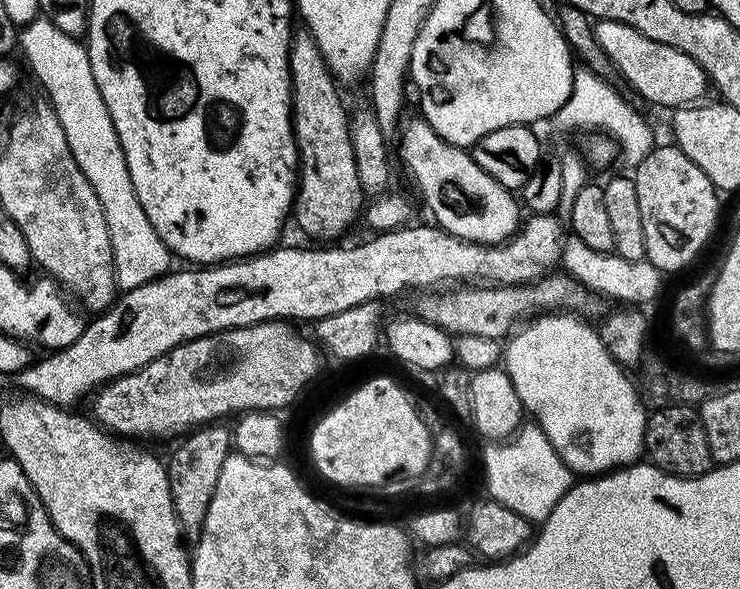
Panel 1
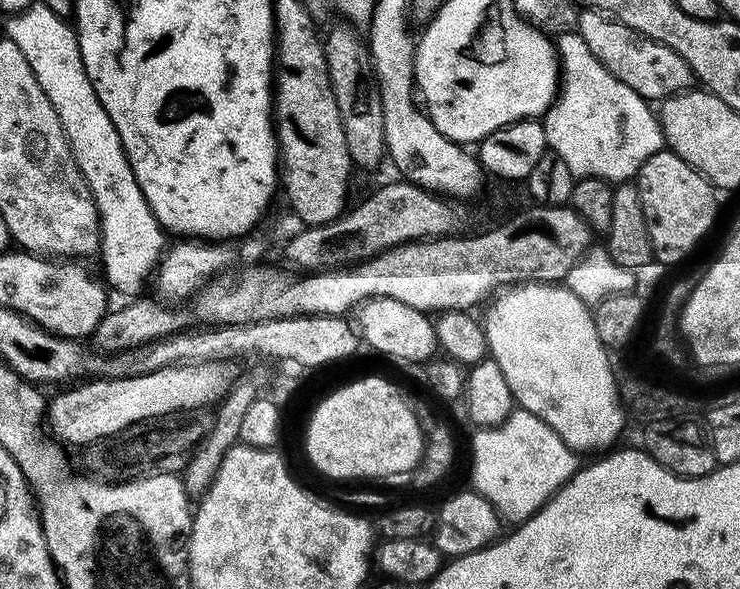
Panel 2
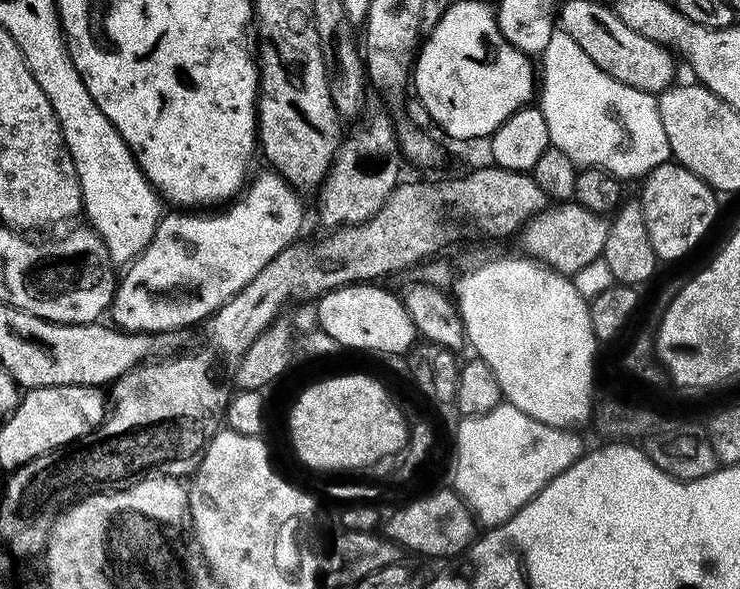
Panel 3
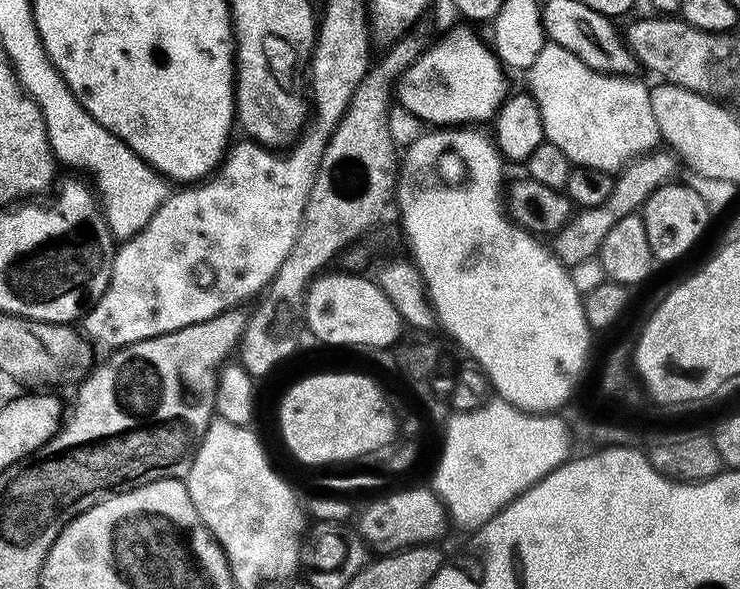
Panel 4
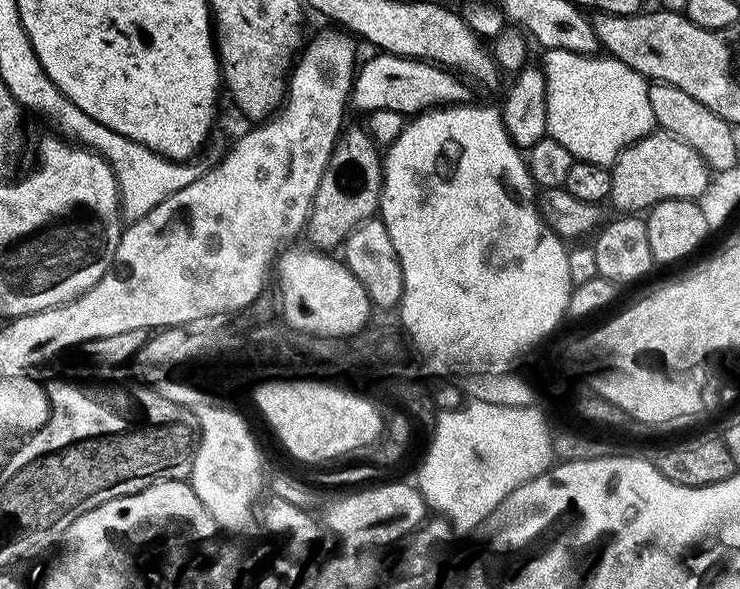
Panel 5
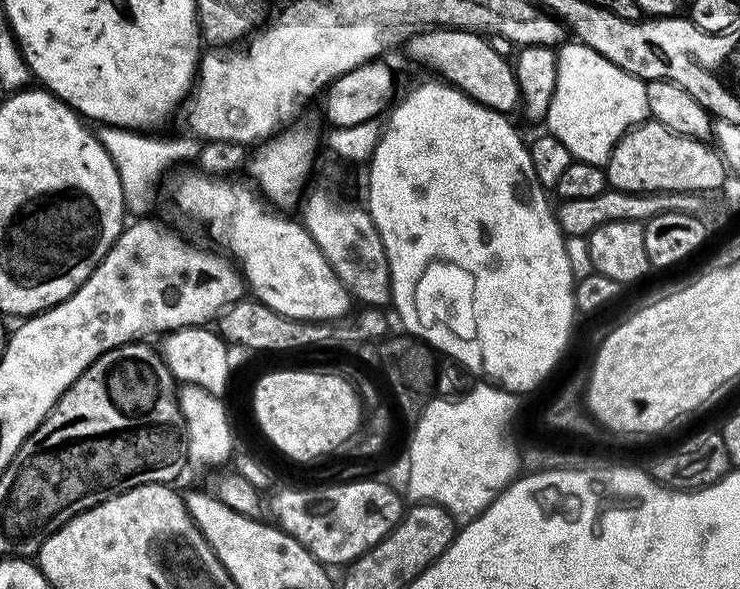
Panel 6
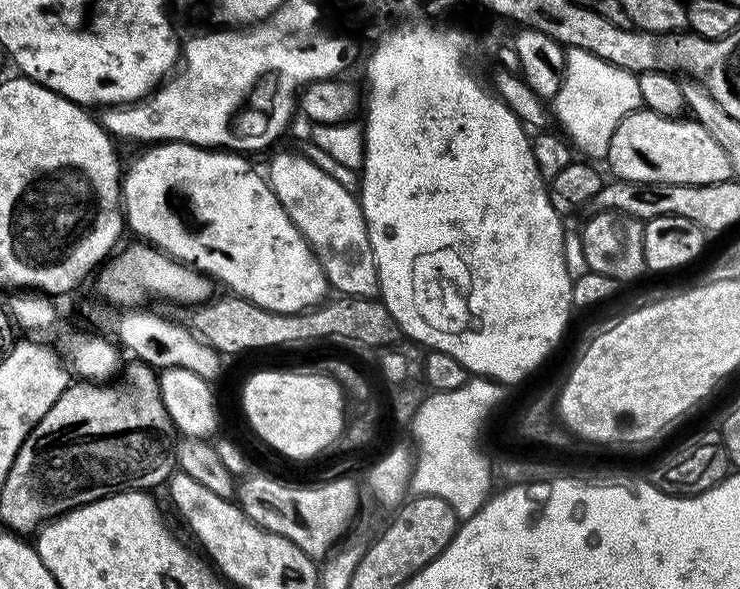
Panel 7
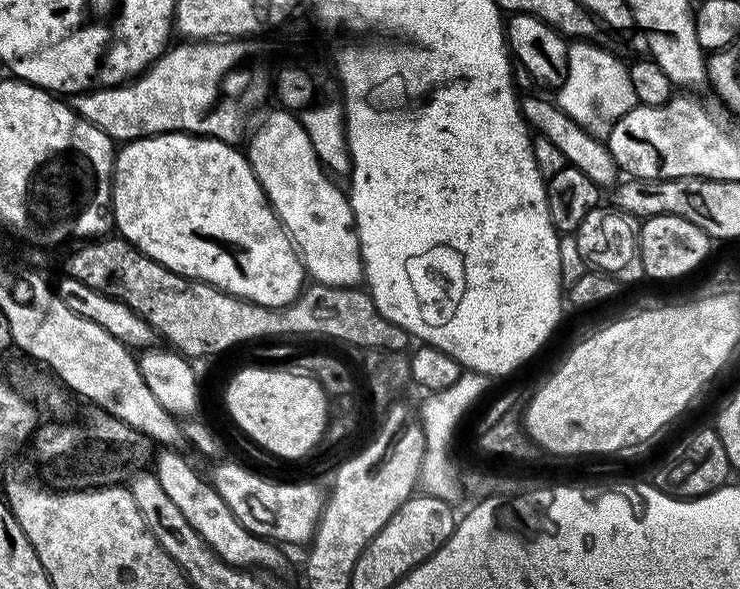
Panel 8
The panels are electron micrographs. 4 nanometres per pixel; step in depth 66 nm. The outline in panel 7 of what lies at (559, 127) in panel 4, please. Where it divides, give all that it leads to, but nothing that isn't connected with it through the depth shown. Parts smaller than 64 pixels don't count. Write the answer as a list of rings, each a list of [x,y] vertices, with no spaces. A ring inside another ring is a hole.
[[[567,49],[562,61],[560,89],[554,97],[554,120],[564,127],[563,135],[577,153],[607,157],[610,138],[614,138],[618,122],[622,122],[622,118],[640,107],[640,91],[633,73],[622,70],[586,50]]]

